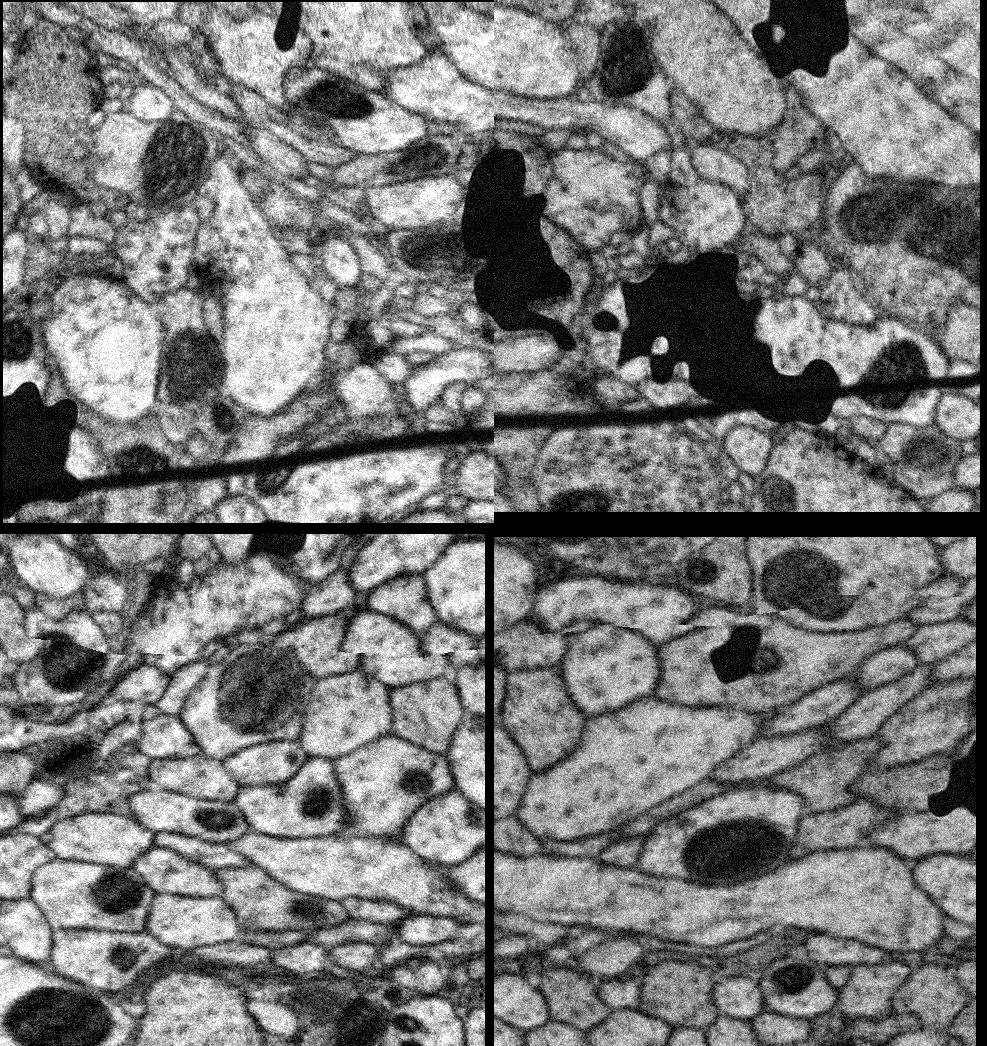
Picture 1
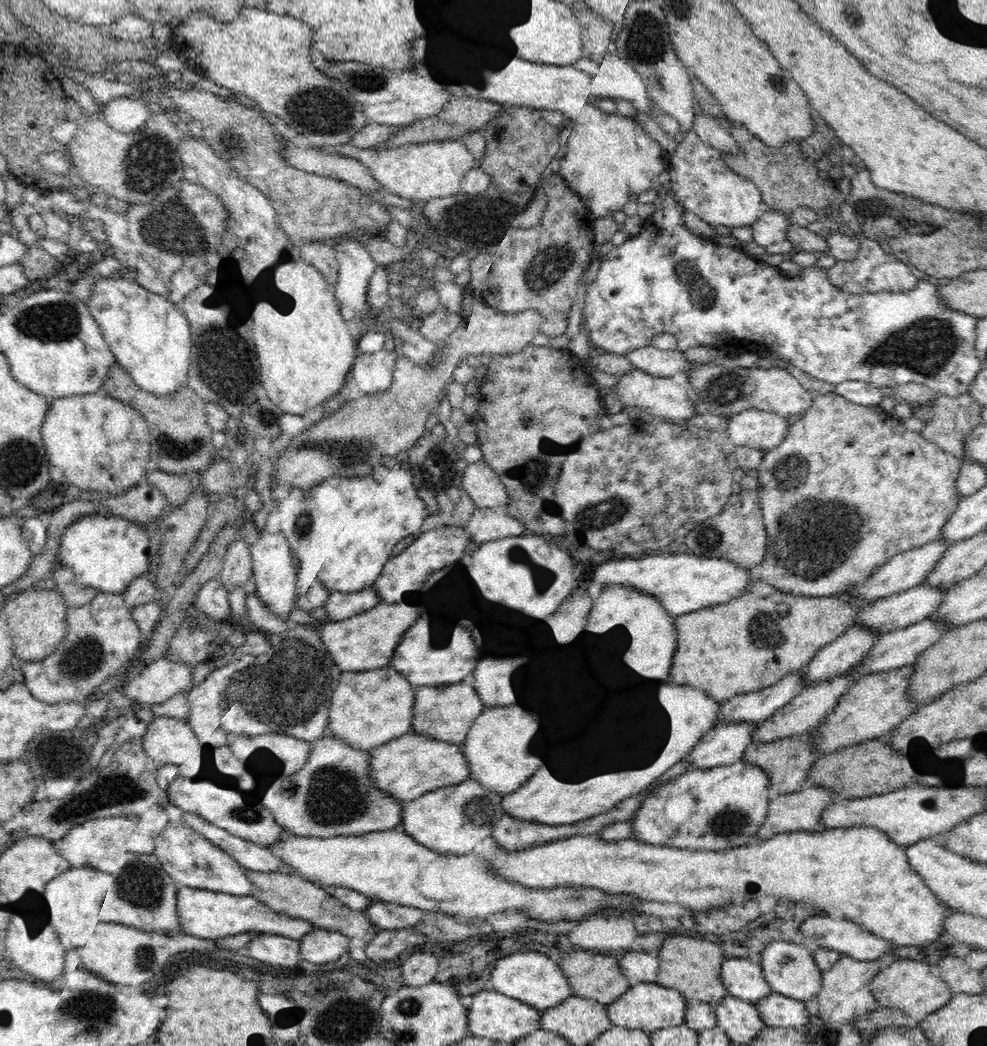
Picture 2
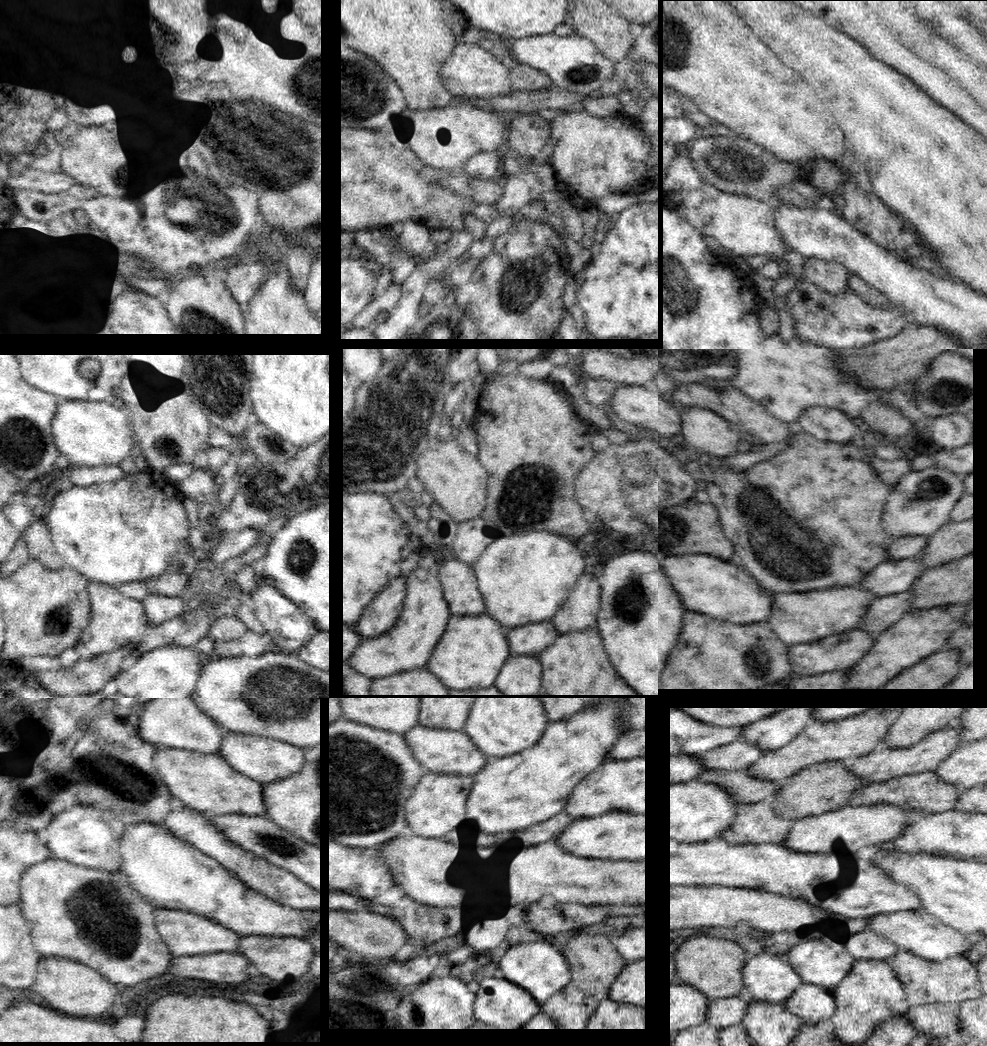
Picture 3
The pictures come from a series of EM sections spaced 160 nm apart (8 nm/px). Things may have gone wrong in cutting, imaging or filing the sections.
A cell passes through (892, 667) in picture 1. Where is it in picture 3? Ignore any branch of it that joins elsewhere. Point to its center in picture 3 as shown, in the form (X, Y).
(776, 732)

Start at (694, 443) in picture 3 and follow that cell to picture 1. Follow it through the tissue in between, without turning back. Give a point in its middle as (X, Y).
(749, 450)

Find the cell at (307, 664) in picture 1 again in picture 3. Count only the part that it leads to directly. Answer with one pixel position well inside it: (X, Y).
(425, 613)

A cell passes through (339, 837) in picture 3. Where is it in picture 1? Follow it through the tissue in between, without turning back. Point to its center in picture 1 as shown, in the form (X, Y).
(311, 804)

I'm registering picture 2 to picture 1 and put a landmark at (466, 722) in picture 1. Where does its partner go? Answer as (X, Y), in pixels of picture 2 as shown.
(477, 721)

